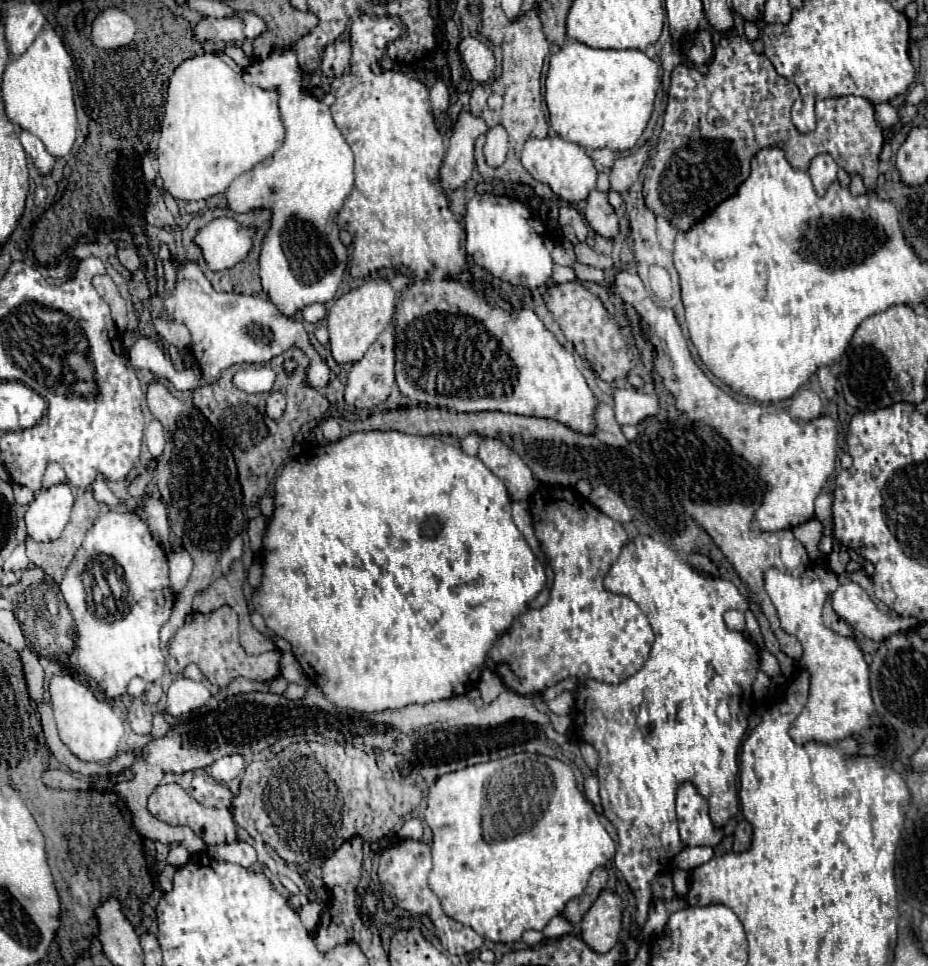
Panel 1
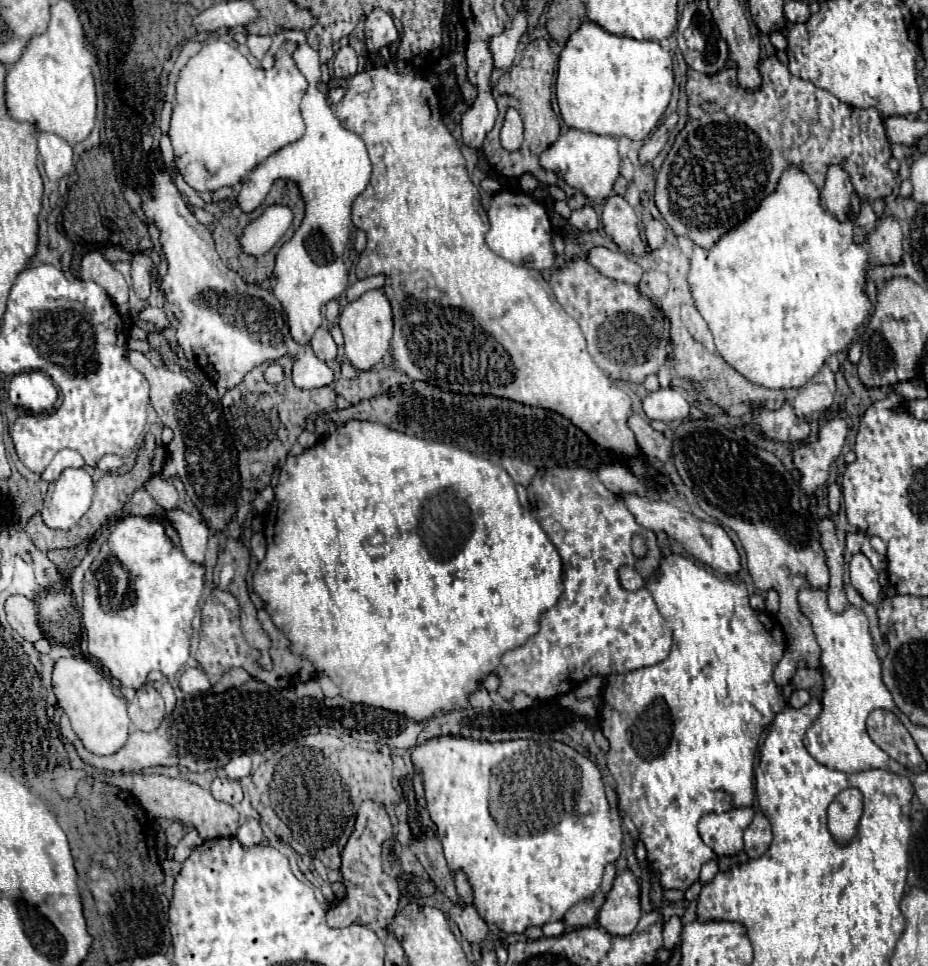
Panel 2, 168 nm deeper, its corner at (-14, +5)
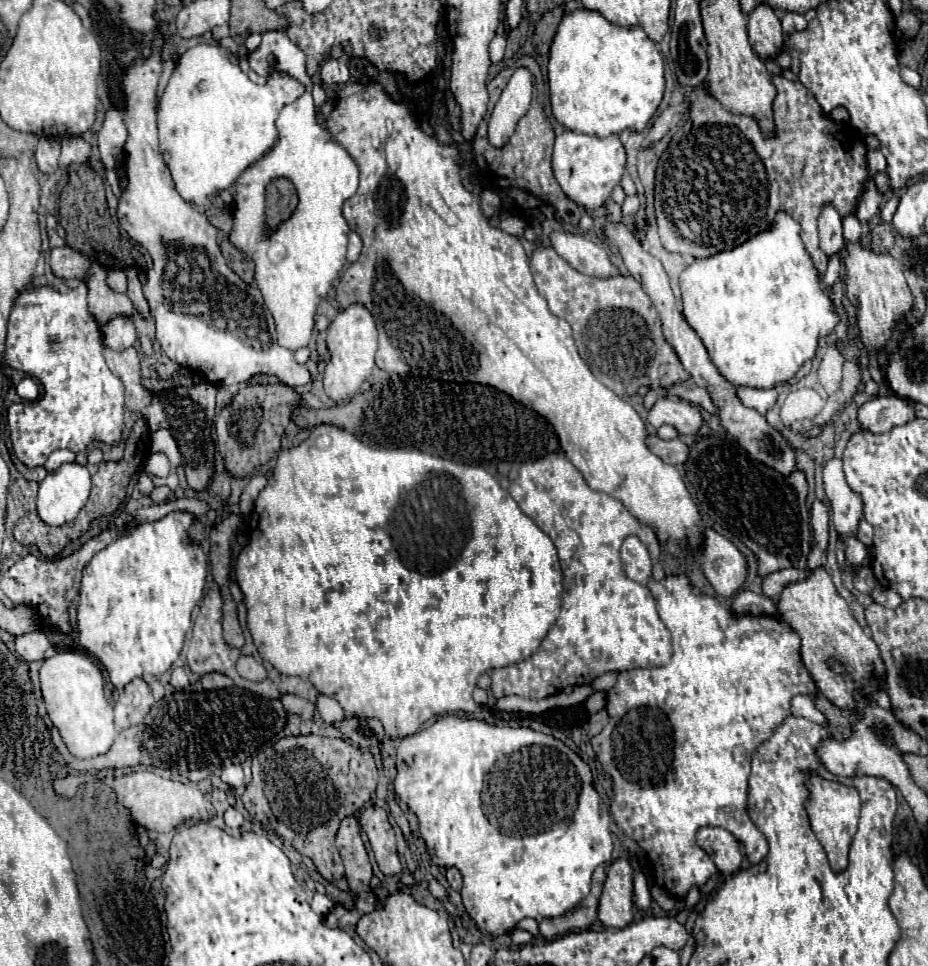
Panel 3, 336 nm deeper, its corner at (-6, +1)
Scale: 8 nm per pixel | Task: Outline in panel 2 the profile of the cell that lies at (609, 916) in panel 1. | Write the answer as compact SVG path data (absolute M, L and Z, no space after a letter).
M630 869L616 875L598 921L612 935L630 935L640 919L640 887Z

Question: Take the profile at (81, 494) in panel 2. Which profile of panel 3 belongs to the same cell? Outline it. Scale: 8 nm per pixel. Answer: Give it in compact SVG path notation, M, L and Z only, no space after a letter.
M66 463L56 471L48 473L40 483L40 491L36 497L40 519L58 527L72 521L90 493L90 473L86 467L78 463Z

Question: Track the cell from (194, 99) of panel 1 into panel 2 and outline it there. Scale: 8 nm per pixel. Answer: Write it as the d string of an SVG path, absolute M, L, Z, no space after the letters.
M214 39L182 67L168 135L184 181L198 193L240 183L256 163L304 135L300 101L308 81L292 59L296 47L294 41L284 41L274 67L264 71L252 67L236 47Z

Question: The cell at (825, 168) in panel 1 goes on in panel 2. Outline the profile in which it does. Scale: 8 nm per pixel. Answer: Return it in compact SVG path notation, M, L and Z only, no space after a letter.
M832 165L826 175L826 185L822 189L822 203L830 215L838 221L846 221L850 215L850 195L854 187L848 179L848 173L840 165Z

